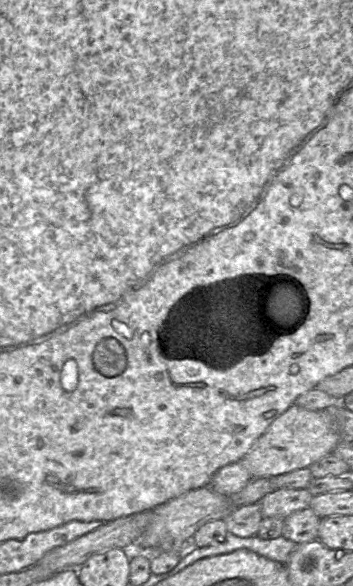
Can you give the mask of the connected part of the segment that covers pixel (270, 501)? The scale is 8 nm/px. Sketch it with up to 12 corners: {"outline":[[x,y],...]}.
{"outline":[[275,489],[258,503],[263,517],[309,508],[308,489]]}

